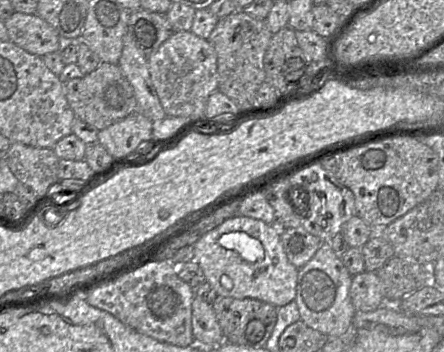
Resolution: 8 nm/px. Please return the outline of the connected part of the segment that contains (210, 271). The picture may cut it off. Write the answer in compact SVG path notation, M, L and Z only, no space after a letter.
M238 215L207 232L193 244L193 248L194 261L201 267L205 281L218 296L257 299L277 308L295 300L298 269L288 260L280 240L280 230L275 225Z

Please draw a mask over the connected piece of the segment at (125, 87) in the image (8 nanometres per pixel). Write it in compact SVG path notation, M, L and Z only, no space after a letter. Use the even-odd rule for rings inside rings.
M100 63L94 71L83 74L79 78L64 81L64 86L66 99L75 117L98 131L138 111L133 87L118 64Z

